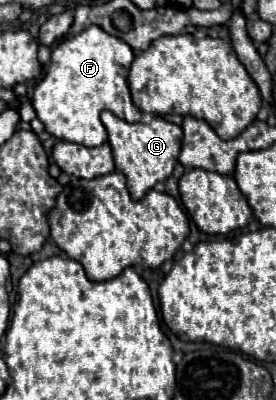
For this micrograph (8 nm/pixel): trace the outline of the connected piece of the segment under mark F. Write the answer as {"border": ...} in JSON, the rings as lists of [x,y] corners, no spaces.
{"border":[[[90,26],[82,30],[82,34],[76,34],[74,38],[56,46],[50,56],[50,66],[44,80],[32,92],[32,106],[36,110],[36,116],[44,124],[44,128],[58,140],[76,142],[82,146],[100,146],[104,144],[104,124],[100,122],[102,110],[110,110],[112,114],[116,114],[126,122],[138,122],[142,112],[134,106],[126,82],[132,58],[134,52],[130,50],[130,46],[126,46],[122,38],[114,38],[112,34],[106,34],[100,26]]]}

